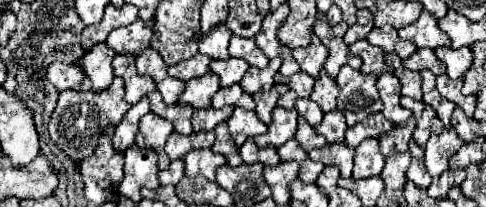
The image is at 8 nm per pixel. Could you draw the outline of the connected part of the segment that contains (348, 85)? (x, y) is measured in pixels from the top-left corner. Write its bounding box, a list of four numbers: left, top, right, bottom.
[337,65,383,125]

